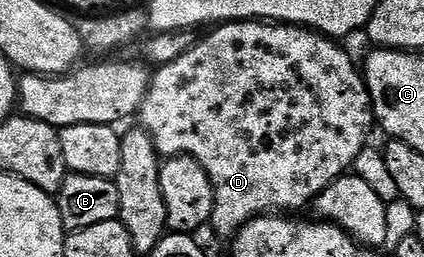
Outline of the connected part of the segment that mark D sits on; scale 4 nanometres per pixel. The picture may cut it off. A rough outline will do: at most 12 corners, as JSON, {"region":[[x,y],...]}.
{"region":[[223,23],[152,72],[139,123],[189,155],[229,241],[366,150],[344,46]]}

